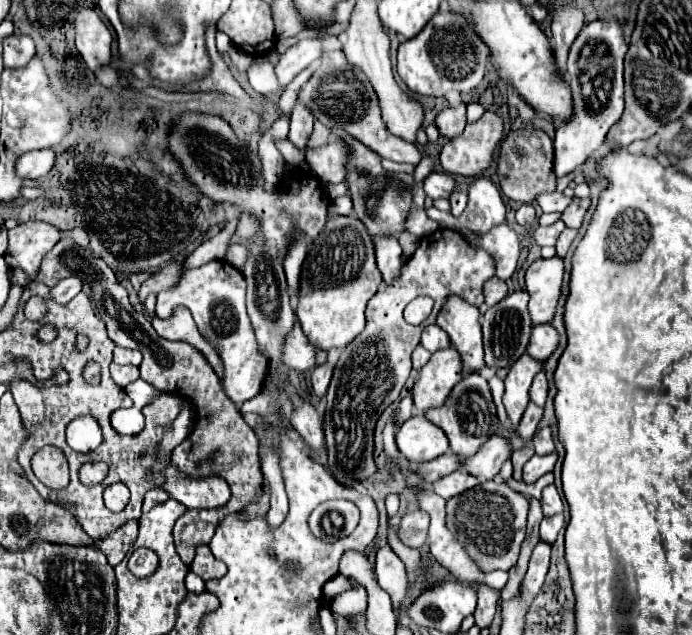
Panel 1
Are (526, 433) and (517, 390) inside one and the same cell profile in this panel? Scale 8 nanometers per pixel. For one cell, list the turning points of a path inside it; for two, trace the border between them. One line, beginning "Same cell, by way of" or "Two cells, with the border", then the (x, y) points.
Two cells, with the border (516, 429), (531, 401)

